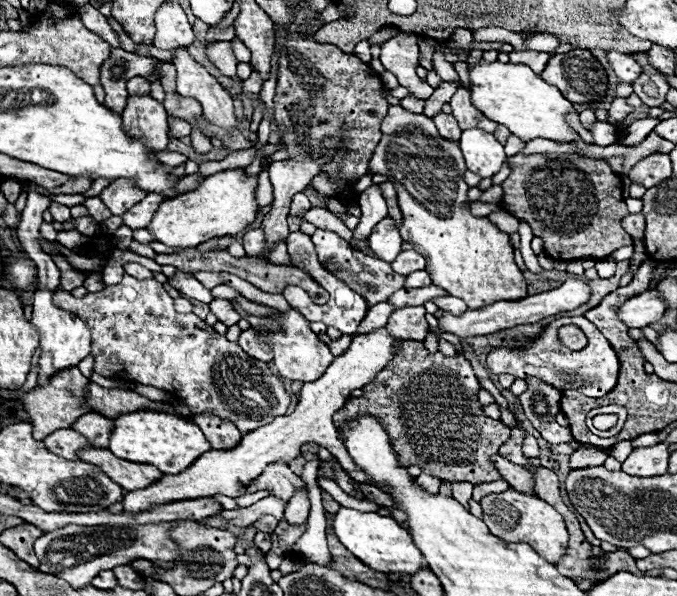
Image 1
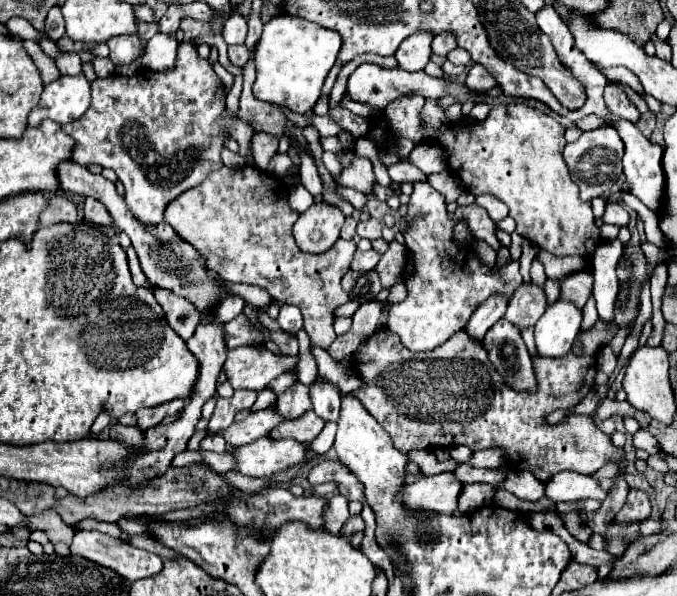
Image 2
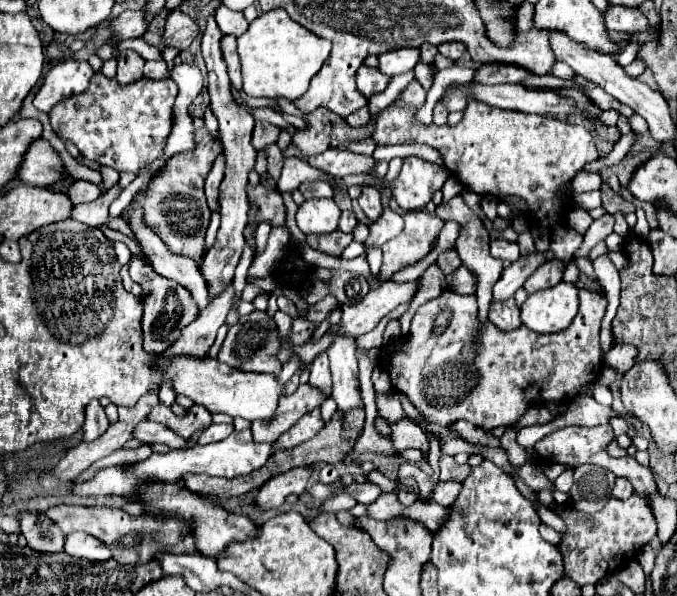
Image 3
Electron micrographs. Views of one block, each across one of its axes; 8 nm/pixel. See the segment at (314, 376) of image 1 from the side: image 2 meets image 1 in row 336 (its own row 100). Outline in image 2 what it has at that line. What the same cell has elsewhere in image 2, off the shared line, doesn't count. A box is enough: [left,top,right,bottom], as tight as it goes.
[254,14,342,114]

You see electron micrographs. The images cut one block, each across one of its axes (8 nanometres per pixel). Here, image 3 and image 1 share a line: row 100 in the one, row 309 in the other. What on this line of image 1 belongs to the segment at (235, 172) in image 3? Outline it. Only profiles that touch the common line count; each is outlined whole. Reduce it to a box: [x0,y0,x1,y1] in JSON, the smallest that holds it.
[210,298,242,326]

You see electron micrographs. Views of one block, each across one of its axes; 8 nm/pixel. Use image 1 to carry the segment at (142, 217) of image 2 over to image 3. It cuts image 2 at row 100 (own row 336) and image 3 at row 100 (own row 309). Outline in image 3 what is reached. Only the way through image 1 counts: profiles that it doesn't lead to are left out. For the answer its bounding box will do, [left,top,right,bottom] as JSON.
[50,72,178,174]

